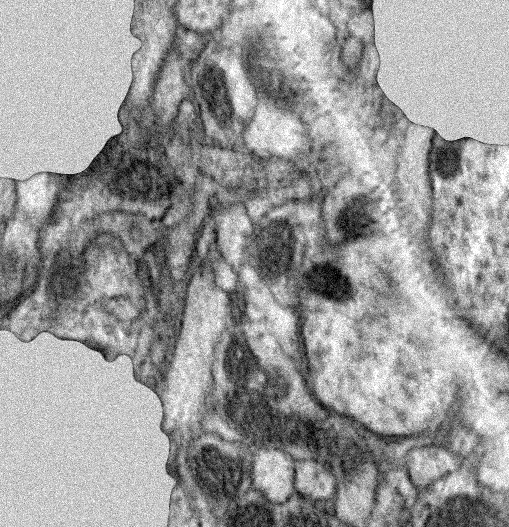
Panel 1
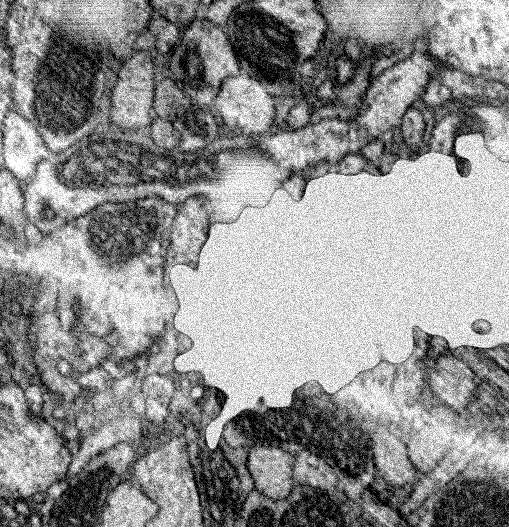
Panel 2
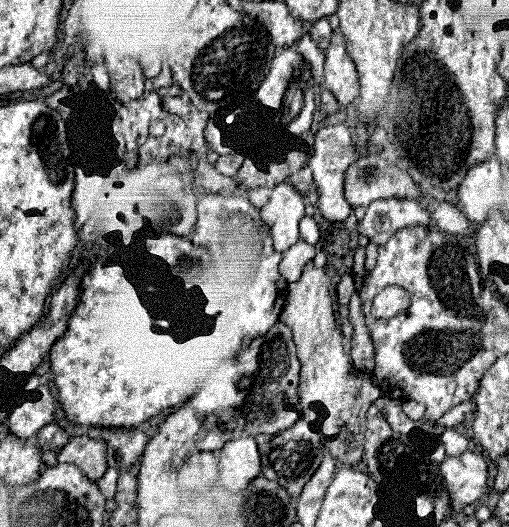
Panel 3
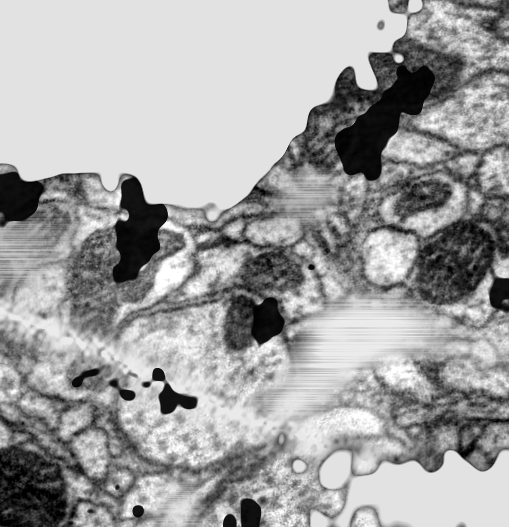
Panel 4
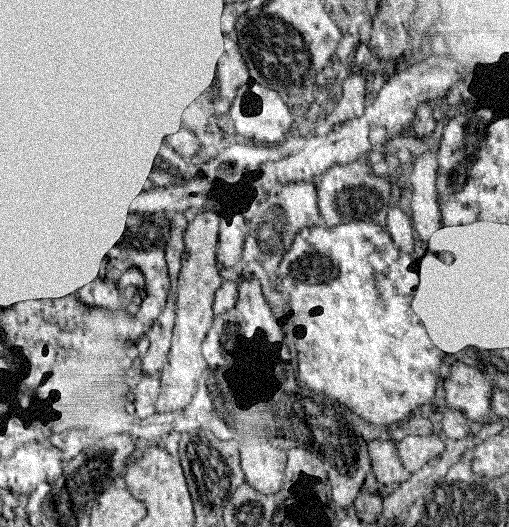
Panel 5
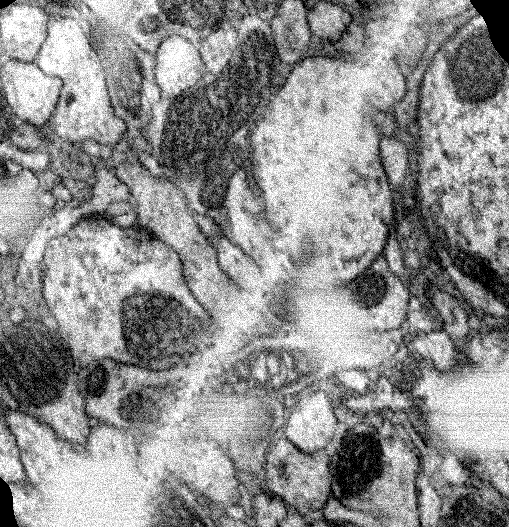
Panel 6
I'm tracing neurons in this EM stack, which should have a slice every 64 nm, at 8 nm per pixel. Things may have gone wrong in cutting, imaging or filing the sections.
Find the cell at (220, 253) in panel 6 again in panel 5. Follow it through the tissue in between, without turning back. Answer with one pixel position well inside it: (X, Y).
(232, 235)

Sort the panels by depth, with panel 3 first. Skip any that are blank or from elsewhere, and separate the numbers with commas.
3, 1, 4, 5, 2, 6

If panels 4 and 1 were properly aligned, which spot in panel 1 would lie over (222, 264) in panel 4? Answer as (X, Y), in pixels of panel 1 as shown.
(264, 295)

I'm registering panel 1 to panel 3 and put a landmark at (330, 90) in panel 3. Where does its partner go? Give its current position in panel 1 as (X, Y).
(184, 100)

